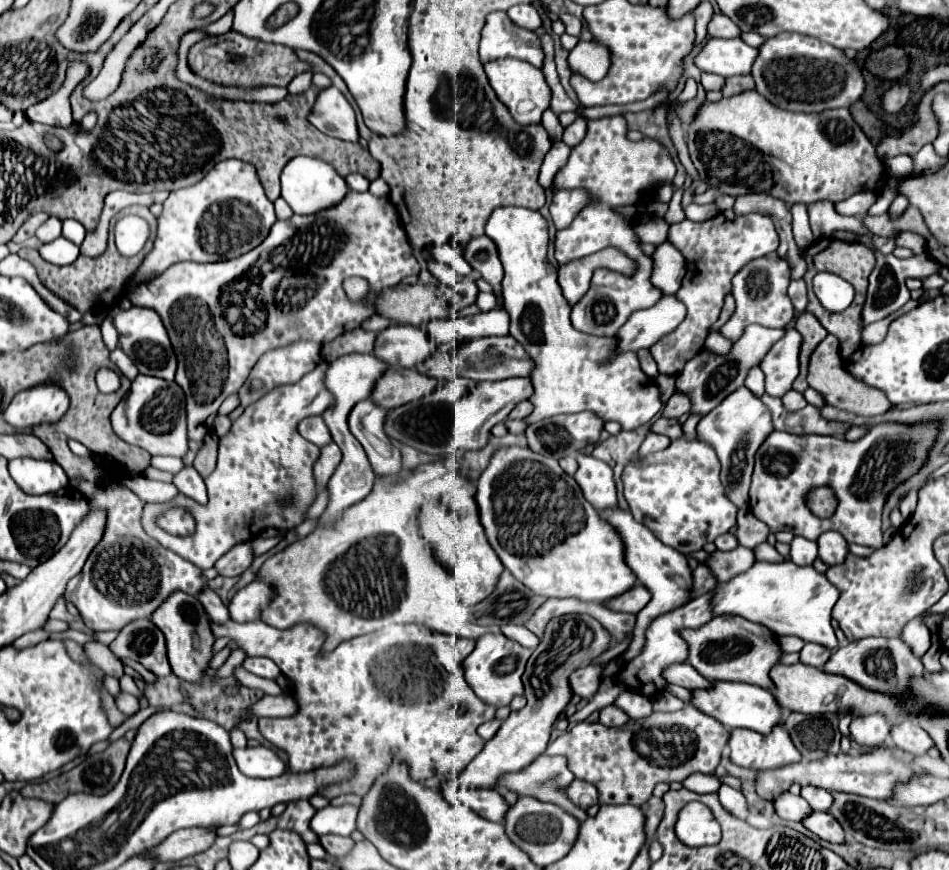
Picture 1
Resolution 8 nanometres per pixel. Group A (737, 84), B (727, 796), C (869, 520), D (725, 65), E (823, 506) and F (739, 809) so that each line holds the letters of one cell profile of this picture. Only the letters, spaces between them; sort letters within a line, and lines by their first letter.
A
B F
C
D
E

